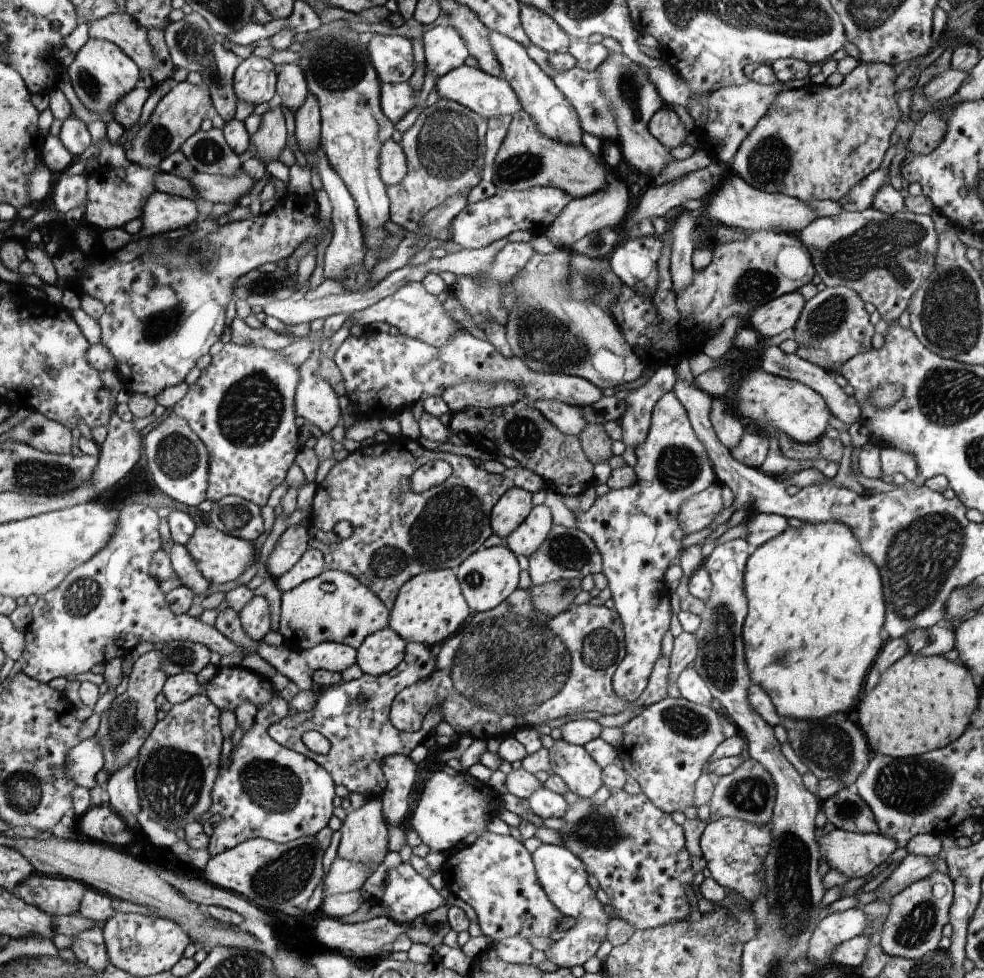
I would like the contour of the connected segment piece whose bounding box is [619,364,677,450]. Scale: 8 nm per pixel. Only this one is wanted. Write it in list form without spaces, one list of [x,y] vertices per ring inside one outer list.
[[[673,364],[660,367],[642,388],[632,389],[626,396],[626,412],[619,420],[625,446],[634,450],[638,448],[638,444],[646,442],[652,426],[653,408],[662,396],[673,390],[676,376]]]

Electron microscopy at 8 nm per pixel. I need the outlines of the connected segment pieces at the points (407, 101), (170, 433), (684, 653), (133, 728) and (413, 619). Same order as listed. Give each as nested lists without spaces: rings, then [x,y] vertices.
[[[409,81],[382,85],[382,108],[385,115],[396,124],[402,120],[414,106],[419,92]]]
[[[170,414],[168,418],[154,424],[144,432],[146,458],[152,478],[158,488],[188,506],[198,506],[208,494],[208,456],[205,442],[193,431],[182,416]]]
[[[686,631],[674,639],[670,674],[668,674],[669,696],[672,698],[682,697],[680,690],[678,690],[677,680],[680,673],[696,658],[699,651],[697,644],[696,636]]]
[[[153,649],[136,660],[133,669],[129,674],[129,683],[126,692],[116,695],[116,700],[112,706],[100,716],[100,725],[96,731],[98,742],[104,750],[104,773],[98,774],[98,786],[106,784],[110,780],[110,775],[120,771],[126,764],[136,759],[144,746],[146,739],[152,734],[154,724],[156,724],[156,714],[159,709],[156,708],[156,696],[162,690],[164,680],[168,680],[168,676],[162,670],[163,654],[159,650]]]
[[[440,569],[413,576],[398,591],[397,600],[389,615],[389,627],[406,642],[425,644],[431,649],[440,646],[460,630],[460,626],[470,616],[468,601],[461,591],[461,584],[455,569]]]

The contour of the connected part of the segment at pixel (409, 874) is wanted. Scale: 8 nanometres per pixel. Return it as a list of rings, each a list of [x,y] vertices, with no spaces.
[[[409,862],[387,872],[381,900],[388,906],[388,917],[400,924],[447,905],[447,900]]]

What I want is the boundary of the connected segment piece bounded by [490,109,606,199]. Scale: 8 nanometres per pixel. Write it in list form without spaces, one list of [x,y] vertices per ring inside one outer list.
[[[522,109],[512,117],[508,134],[496,154],[490,180],[498,192],[528,191],[534,186],[558,187],[576,199],[606,187],[606,170],[598,159],[584,145],[560,144],[557,140],[550,140],[537,127],[533,117]]]

